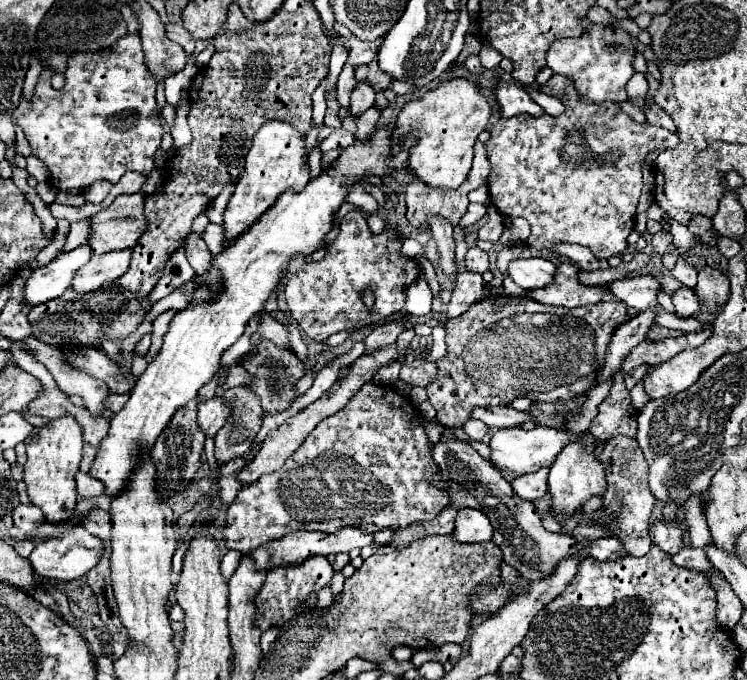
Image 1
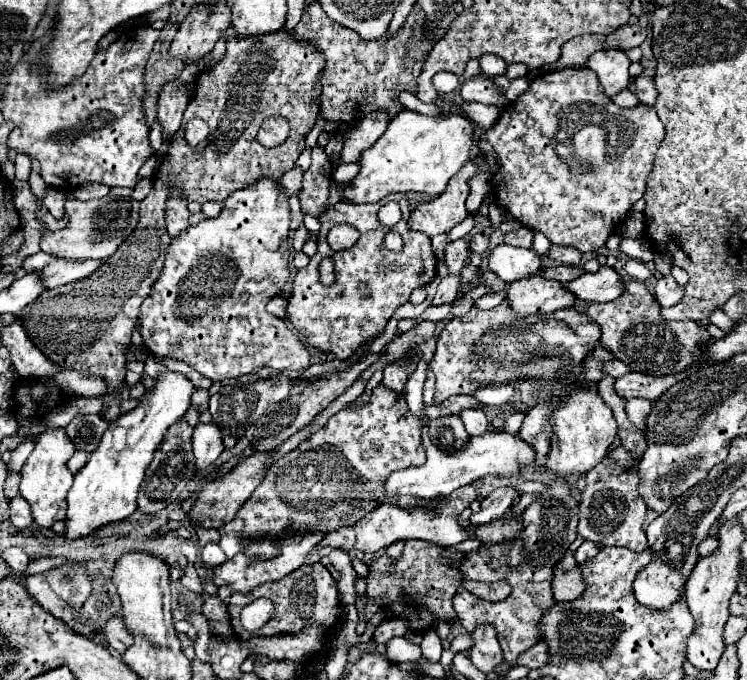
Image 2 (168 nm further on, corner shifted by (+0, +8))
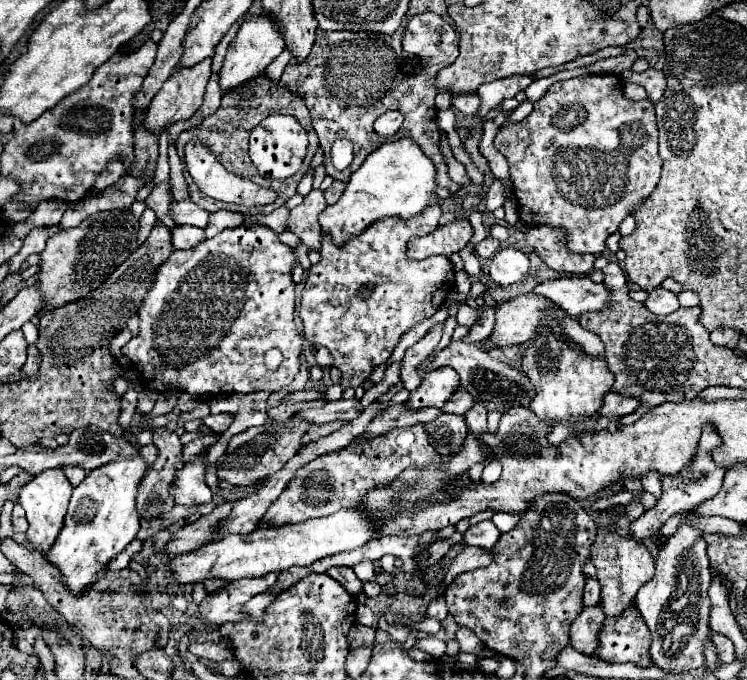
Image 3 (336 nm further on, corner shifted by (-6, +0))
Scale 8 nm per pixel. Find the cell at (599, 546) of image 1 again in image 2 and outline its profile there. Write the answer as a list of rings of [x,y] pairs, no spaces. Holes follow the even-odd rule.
[[[585,540],[573,556],[575,556],[575,562],[581,566],[581,562],[585,562],[585,560],[589,560],[589,558],[597,556],[597,552],[599,552],[599,546],[597,546],[597,544],[593,544],[593,542],[587,542],[587,540]]]

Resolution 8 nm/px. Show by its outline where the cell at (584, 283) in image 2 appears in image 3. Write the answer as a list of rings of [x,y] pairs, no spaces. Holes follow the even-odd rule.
[[[589,276],[547,280],[537,284],[533,292],[557,302],[573,318],[581,316],[583,312],[605,310],[611,304],[611,290],[603,282],[593,282]]]

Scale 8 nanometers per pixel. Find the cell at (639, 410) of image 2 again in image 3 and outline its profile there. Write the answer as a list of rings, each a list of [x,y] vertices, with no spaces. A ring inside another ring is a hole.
[[[649,470],[647,474],[643,474],[641,476],[641,482],[643,482],[645,492],[651,492],[655,498],[659,496],[659,490],[661,490],[661,474],[657,470]]]

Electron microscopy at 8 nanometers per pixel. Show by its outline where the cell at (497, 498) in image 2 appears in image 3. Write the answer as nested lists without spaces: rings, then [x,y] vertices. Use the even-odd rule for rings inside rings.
[[[489,520],[479,522],[475,526],[469,526],[469,530],[463,534],[463,542],[469,546],[481,546],[485,550],[491,550],[495,546],[495,542],[499,540],[501,532],[497,530],[497,526]]]

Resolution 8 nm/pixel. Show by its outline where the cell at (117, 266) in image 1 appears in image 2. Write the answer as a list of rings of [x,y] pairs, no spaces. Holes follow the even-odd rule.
[[[55,260],[55,262],[47,264],[39,274],[41,274],[41,278],[45,278],[45,290],[49,290],[49,288],[55,288],[61,284],[77,282],[77,280],[93,274],[99,266],[101,266],[101,262],[97,262],[97,260],[85,260],[85,262]]]

